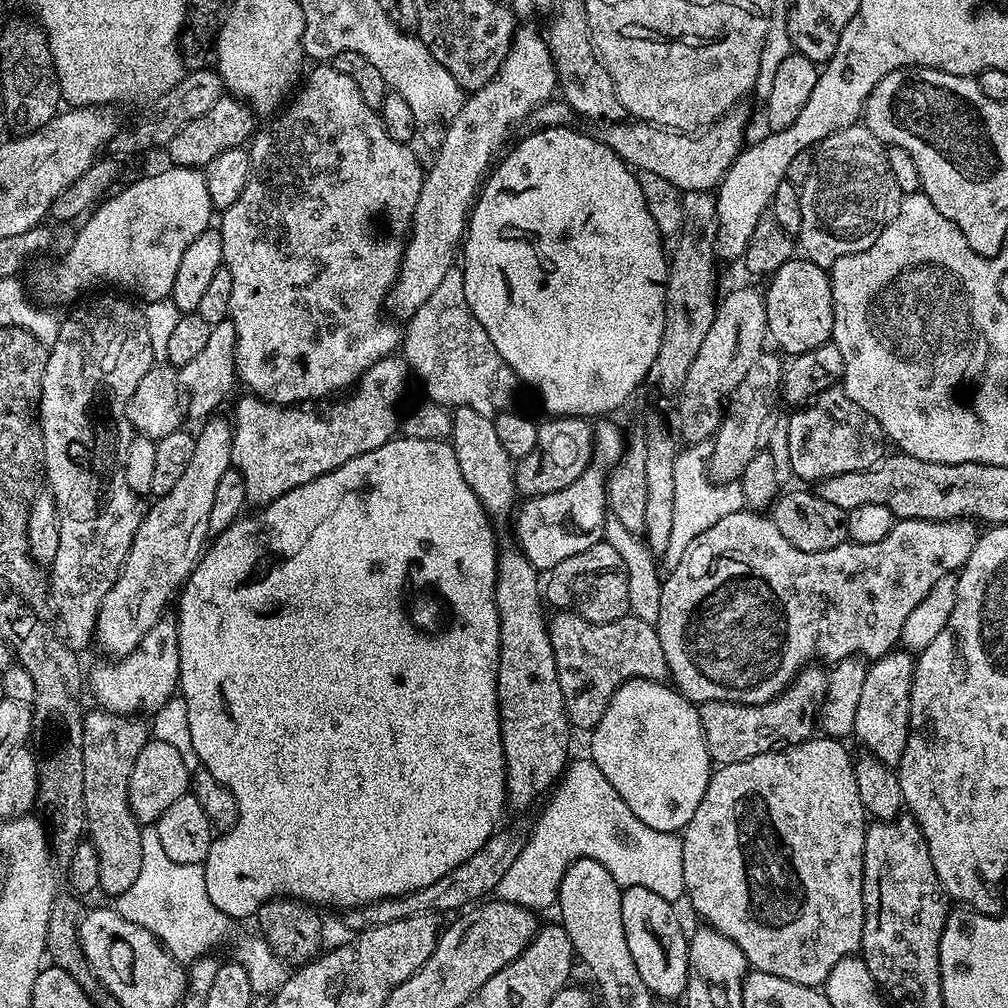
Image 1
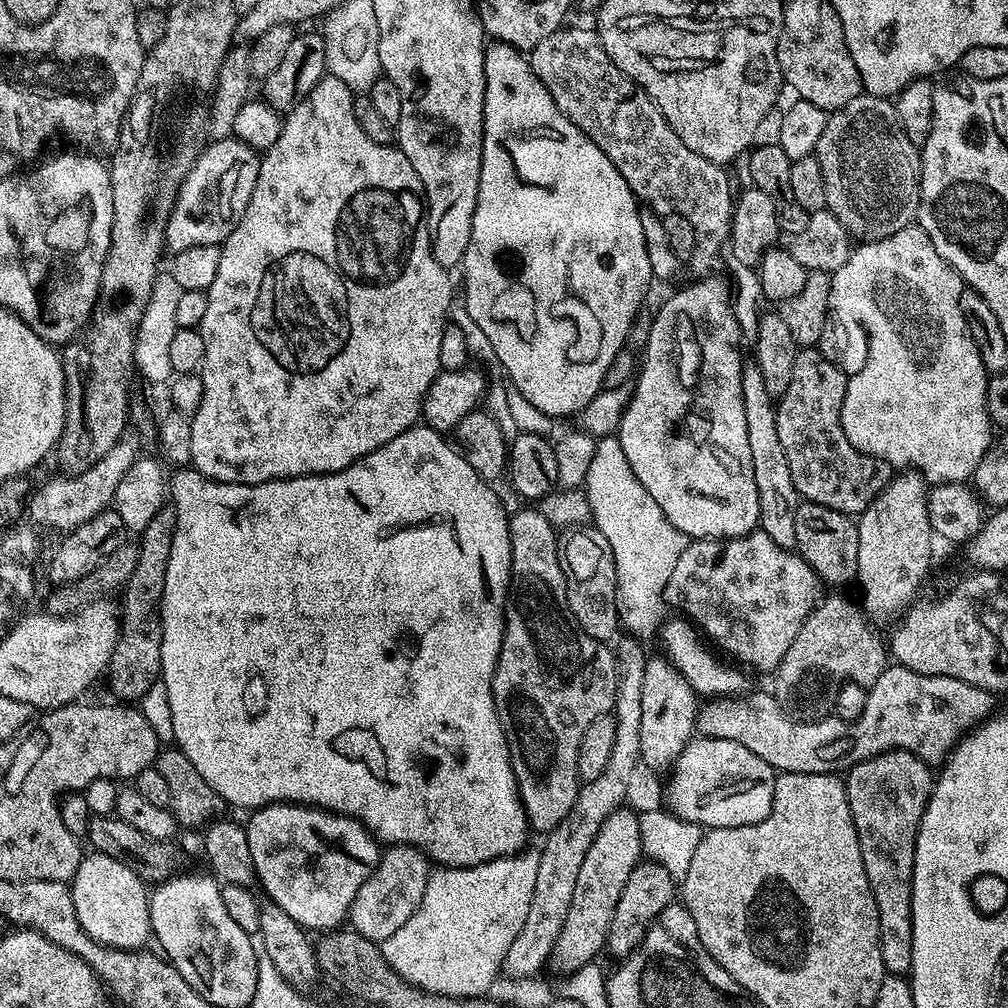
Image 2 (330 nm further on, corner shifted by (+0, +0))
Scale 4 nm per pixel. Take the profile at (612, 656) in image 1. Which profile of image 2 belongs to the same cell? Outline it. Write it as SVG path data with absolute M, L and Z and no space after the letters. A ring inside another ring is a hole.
M899 666L885 667L884 673L878 678L878 682L874 682L872 687L868 689L868 697L866 698L866 710L862 710L862 714L854 721L840 720L835 714L829 715L823 720L813 720L805 722L803 720L793 720L792 717L787 716L785 712L778 706L776 697L764 692L752 692L747 694L737 694L735 696L721 696L719 698L712 698L707 701L708 704L699 709L696 713L696 727L701 737L709 740L729 740L730 742L738 742L742 746L746 746L746 750L750 750L754 754L758 754L758 758L762 758L762 762L766 762L777 773L782 772L797 772L798 774L844 774L848 769L856 764L866 762L870 758L874 758L883 752L909 752L914 754L918 759L924 761L929 766L939 765L941 762L948 759L953 748L973 731L977 726L983 724L993 715L992 700L994 700L993 693L982 690L978 686L970 686L970 682L958 682L958 678L946 678L945 676L927 676L926 674L918 674L909 668L902 668Z

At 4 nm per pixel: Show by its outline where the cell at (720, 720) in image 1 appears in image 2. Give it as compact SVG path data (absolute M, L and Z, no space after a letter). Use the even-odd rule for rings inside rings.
M844 596L821 599L816 609L806 618L802 630L798 630L794 642L790 642L790 650L786 650L774 673L776 681L773 682L772 688L770 687L770 692L787 716L805 722L823 720L835 709L836 699L844 684L857 684L869 689L874 682L878 682L886 667L886 644L885 641L883 644L868 627L870 624L864 610L855 599L847 600Z

